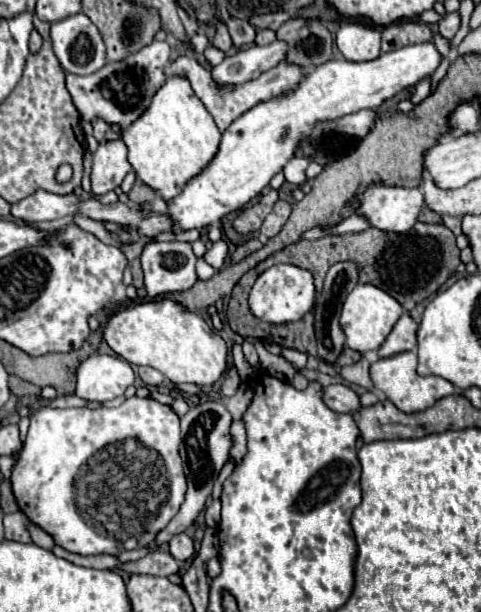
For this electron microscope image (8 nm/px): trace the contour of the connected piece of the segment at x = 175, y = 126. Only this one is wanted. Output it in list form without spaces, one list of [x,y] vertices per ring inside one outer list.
[[[168,76],[166,84],[162,84],[154,94],[154,100],[150,100],[150,108],[124,130],[122,140],[128,146],[128,162],[136,176],[168,200],[180,194],[184,184],[200,174],[214,158],[220,144],[220,132],[202,100],[194,96],[190,82],[182,80],[182,76]]]

